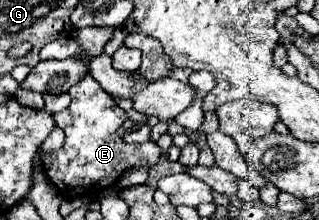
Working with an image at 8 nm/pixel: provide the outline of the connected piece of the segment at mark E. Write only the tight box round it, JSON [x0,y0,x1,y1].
[43,76,161,196]

